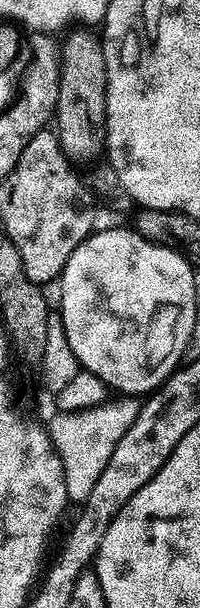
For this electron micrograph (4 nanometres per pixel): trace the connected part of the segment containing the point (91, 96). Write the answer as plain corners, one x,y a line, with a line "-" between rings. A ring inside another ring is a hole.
77,28
66,33
61,51
61,79
57,93
55,111
55,133
63,152
70,162
93,162
106,153
105,149
105,93
107,72
105,71
105,47
102,39
88,34
88,29

